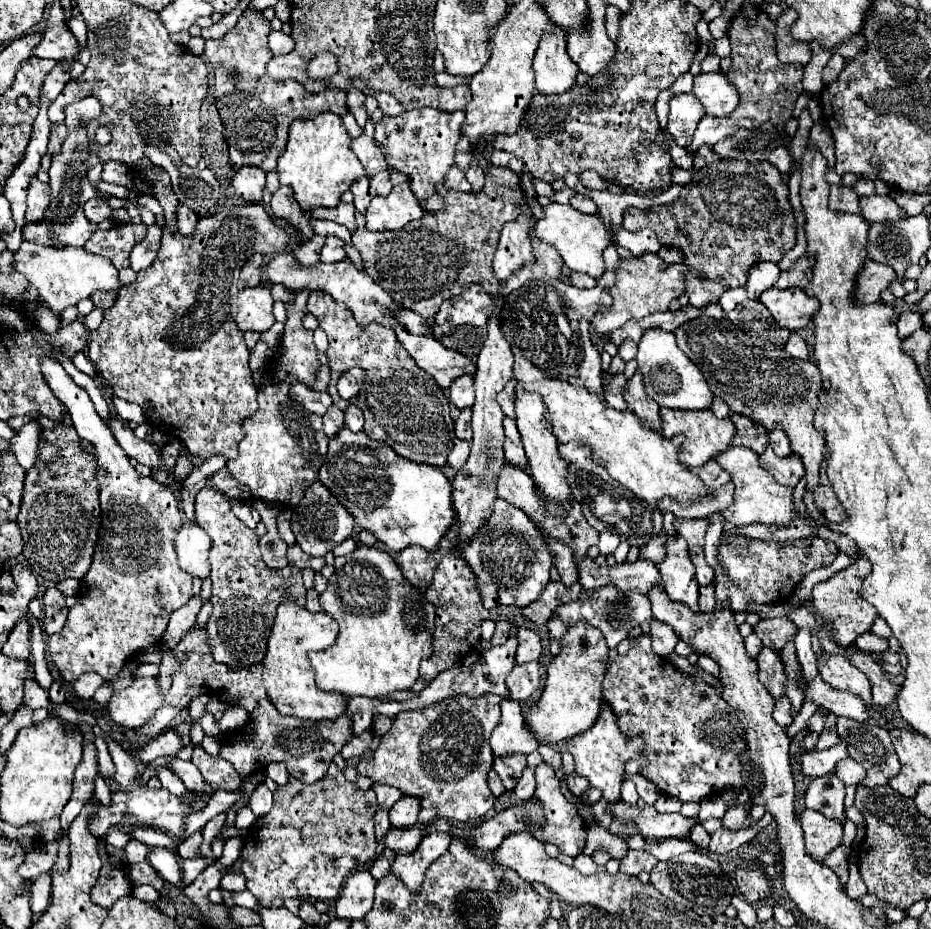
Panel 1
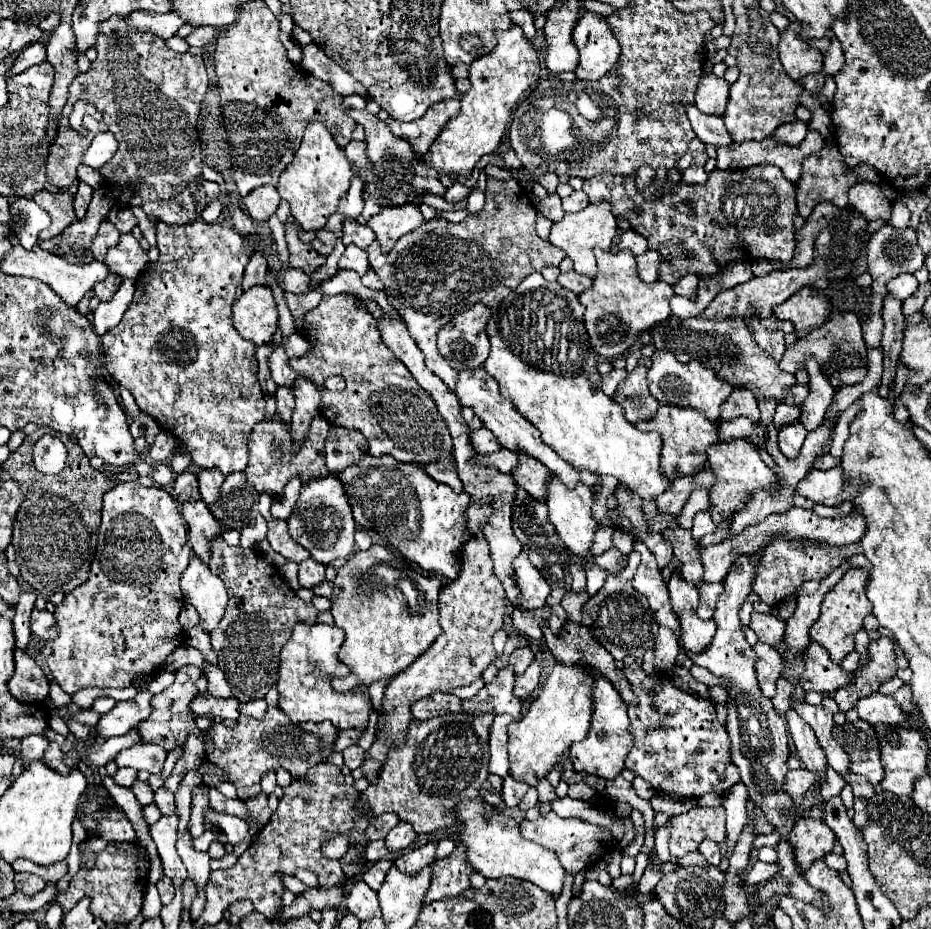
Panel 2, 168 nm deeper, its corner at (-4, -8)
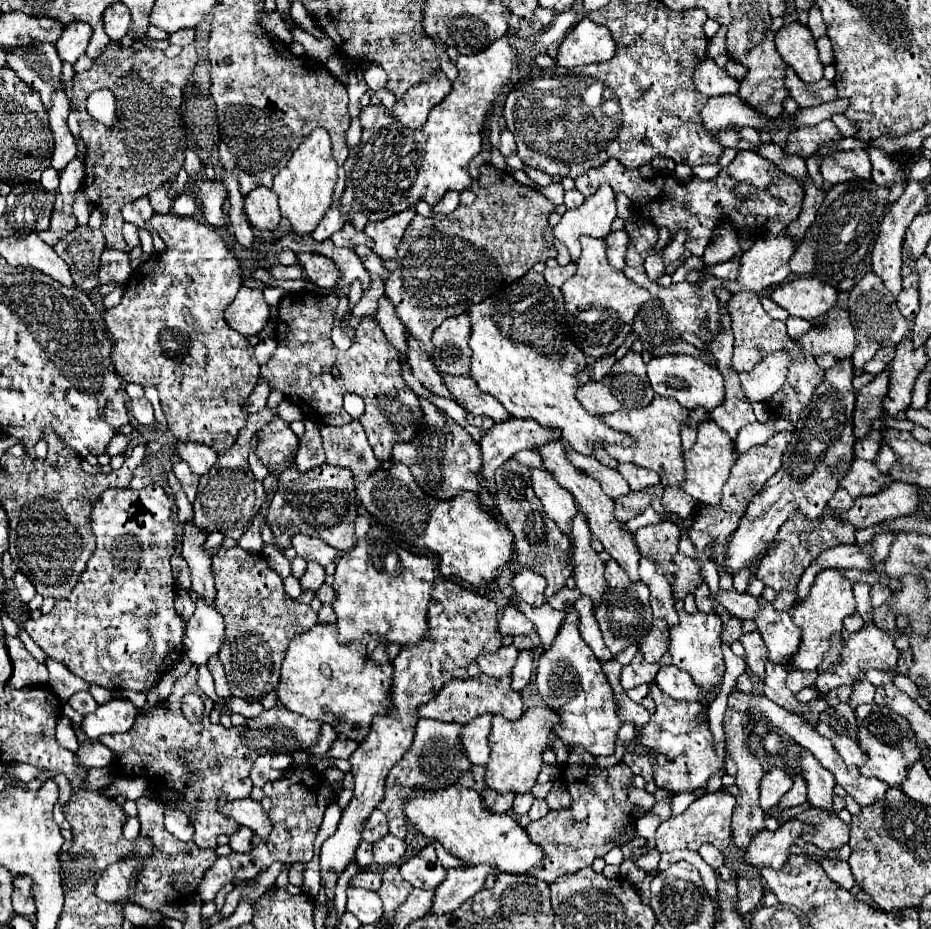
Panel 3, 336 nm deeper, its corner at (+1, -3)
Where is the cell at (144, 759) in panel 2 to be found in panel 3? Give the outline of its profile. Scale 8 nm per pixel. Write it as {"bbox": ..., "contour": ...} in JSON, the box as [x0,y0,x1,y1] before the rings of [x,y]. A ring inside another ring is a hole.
{"bbox":[75,743,113,769],"contour":[[[93,743],[89,747],[81,745],[75,755],[77,755],[77,765],[85,767],[85,769],[107,767],[107,765],[111,765],[111,759],[113,759],[113,753],[101,743]]]}

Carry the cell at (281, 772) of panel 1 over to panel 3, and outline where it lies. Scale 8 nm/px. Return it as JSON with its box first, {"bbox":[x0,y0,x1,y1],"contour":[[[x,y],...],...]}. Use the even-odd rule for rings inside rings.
{"bbox":[271,753,293,771],"contour":[[[285,753],[273,755],[273,759],[271,759],[271,767],[273,767],[273,769],[285,771],[285,769],[289,769],[291,765],[293,765],[293,757],[291,757],[291,755],[285,755]]]}

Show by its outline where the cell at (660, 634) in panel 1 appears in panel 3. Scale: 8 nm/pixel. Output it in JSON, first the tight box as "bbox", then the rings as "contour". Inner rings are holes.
{"bbox":[639,619,669,663],"contour":[[[655,619],[647,635],[641,637],[639,653],[645,657],[647,663],[657,663],[667,653],[667,647],[669,647],[669,629],[663,619]]]}

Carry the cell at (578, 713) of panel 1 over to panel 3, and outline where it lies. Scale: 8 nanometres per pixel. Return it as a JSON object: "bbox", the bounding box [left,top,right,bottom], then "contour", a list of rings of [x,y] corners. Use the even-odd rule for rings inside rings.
{"bbox":[485,705,559,793],"contour":[[[545,705],[527,709],[517,721],[507,721],[501,715],[493,715],[491,735],[489,735],[489,763],[485,765],[485,785],[499,793],[529,793],[541,771],[541,753],[549,745],[549,733],[553,725],[559,723],[559,717],[549,711]]]}

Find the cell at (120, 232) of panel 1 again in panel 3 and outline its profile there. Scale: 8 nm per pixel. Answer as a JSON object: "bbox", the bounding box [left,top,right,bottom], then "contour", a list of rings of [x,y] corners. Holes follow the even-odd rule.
{"bbox":[123,223,141,249],"contour":[[[125,223],[125,227],[123,227],[123,237],[125,237],[129,249],[141,245],[141,241],[139,241],[139,229],[137,229],[135,225],[131,225],[131,223]]]}

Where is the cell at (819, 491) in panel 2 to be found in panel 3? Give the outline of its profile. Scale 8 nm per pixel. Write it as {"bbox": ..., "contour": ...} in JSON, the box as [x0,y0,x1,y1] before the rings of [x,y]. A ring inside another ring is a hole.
{"bbox":[839,459,885,499],"contour":[[[853,459],[843,478],[839,481],[839,488],[845,489],[857,499],[861,495],[875,495],[885,487],[885,481],[881,481],[881,473],[877,467],[873,467],[871,461],[865,459]]]}

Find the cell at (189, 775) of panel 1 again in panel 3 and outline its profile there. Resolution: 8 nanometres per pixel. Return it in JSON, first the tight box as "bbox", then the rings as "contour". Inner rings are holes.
{"bbox":[217,797,273,839],"contour":[[[221,797],[217,807],[223,815],[229,815],[237,823],[249,827],[259,839],[267,839],[273,823],[271,823],[269,815],[265,813],[265,809],[261,807],[259,801],[253,801],[249,797],[237,799],[237,801],[227,801],[225,797]]]}

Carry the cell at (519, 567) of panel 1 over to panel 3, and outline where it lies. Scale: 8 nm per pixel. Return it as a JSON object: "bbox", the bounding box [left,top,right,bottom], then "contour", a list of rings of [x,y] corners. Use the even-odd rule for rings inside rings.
{"bbox":[511,569,545,607],"contour":[[[517,569],[511,587],[515,591],[515,597],[529,603],[531,607],[541,607],[545,603],[545,579],[541,575],[537,575],[535,571],[527,571],[527,569]]]}

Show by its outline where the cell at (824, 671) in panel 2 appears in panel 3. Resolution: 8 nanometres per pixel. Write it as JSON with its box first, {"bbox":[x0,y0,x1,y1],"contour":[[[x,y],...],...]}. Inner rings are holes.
{"bbox":[755,595,801,665],"contour":[[[763,595],[757,601],[759,601],[759,615],[755,621],[757,631],[761,633],[767,645],[769,661],[785,665],[801,643],[801,631],[797,629],[787,611],[777,611],[773,603],[767,601]]]}

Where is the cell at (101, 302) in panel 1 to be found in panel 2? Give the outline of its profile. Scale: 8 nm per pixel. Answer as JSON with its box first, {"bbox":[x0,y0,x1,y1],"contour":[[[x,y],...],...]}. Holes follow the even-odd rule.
{"bbox":[94,272,122,302],"contour":[[[110,272],[110,276],[108,276],[106,280],[102,280],[102,282],[98,282],[98,284],[94,286],[94,296],[96,296],[100,302],[112,300],[112,296],[116,294],[120,282],[122,282],[122,278],[120,278],[120,276],[114,276],[114,274]]]}

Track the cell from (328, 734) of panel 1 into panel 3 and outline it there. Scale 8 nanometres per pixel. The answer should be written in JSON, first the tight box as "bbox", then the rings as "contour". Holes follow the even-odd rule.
{"bbox":[99,675,321,849],"contour":[[[193,675],[177,679],[173,693],[169,695],[167,709],[157,705],[147,715],[137,717],[137,723],[131,731],[125,731],[121,735],[103,735],[99,741],[113,751],[113,763],[119,763],[117,767],[123,775],[141,775],[151,779],[157,791],[165,787],[177,791],[179,795],[185,795],[185,801],[195,813],[195,817],[191,819],[191,825],[195,829],[193,841],[199,849],[217,849],[217,837],[233,835],[233,831],[237,831],[239,827],[239,823],[233,823],[233,819],[219,815],[217,799],[221,795],[225,795],[227,799],[245,799],[245,791],[253,789],[249,771],[255,759],[261,753],[269,753],[271,749],[295,753],[313,745],[319,735],[321,723],[305,719],[277,705],[251,719],[251,727],[243,725],[225,729],[223,725],[213,725],[207,717],[207,711],[203,723],[193,725],[181,713],[181,699],[185,691],[197,691]]]}

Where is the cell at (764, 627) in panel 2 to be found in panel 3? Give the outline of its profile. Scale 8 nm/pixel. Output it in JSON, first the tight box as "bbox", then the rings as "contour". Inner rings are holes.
{"bbox":[715,589,759,619],"contour":[[[719,589],[719,591],[715,593],[715,597],[717,597],[717,601],[719,601],[729,613],[733,613],[733,615],[739,617],[739,619],[755,619],[755,617],[757,617],[759,603],[757,603],[757,599],[751,597],[751,595]]]}

